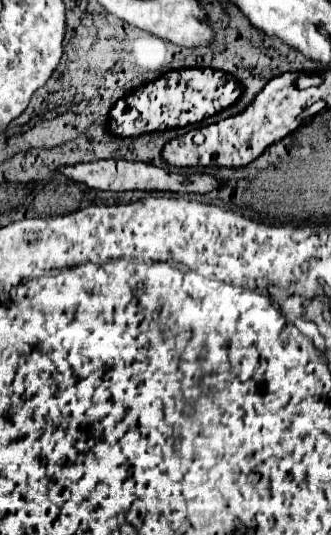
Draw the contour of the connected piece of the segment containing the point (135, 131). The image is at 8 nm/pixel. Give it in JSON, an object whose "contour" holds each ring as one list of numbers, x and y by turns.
{"contour":[[178,69,168,71,162,77,144,83,130,95,118,99,110,109,108,133,114,137,138,137,142,133,166,131,174,127,184,127,198,123,228,105,232,105,242,93,242,85,222,71,214,69]]}

